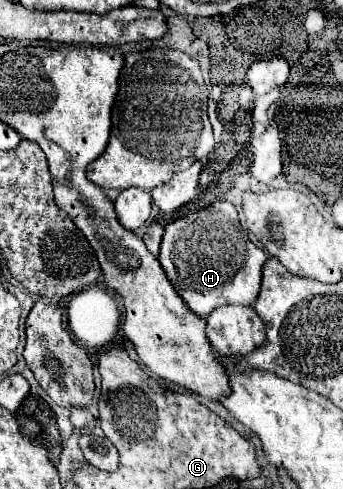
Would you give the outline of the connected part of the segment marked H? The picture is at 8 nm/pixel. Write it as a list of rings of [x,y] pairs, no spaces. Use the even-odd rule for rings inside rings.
[[[200,197],[190,203],[194,205],[196,213],[168,223],[158,257],[174,289],[180,293],[180,297],[184,297],[186,305],[200,317],[208,317],[216,307],[222,305],[254,305],[260,293],[262,265],[266,261],[264,249],[256,247],[248,239],[246,229],[240,225],[236,207],[232,203],[214,201],[214,197],[212,201],[204,201]]]

